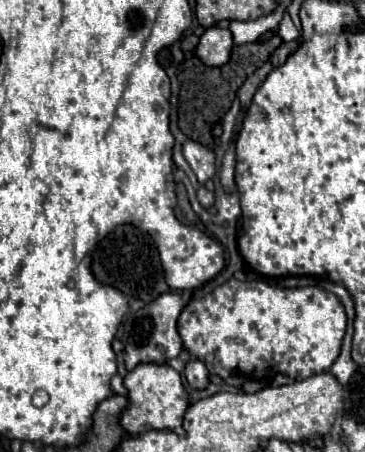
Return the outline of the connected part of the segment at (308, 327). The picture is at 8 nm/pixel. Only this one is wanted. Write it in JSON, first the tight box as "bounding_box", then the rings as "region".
{"bounding_box":[179,278,347,380],"region":[[[235,278],[217,286],[203,298],[193,298],[179,316],[179,334],[183,346],[195,354],[211,374],[227,378],[231,374],[245,374],[247,379],[258,380],[258,373],[271,368],[289,374],[295,380],[305,380],[313,374],[329,370],[337,358],[345,334],[347,318],[337,296],[319,288],[277,288],[267,282],[239,282]]]}

